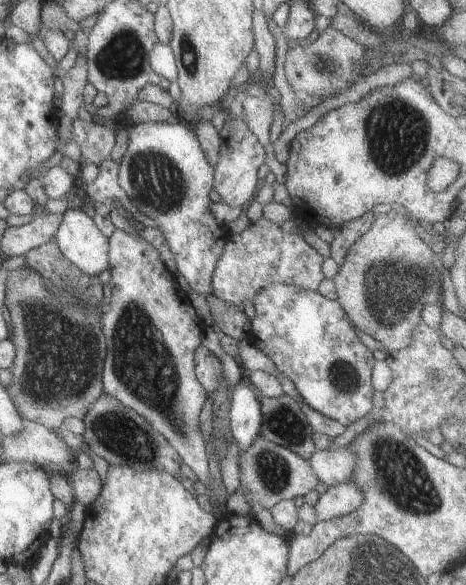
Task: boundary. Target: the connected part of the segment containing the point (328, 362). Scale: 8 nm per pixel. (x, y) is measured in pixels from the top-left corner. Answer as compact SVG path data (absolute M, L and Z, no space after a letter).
M271 283L257 293L253 304L255 317L250 320L250 342L293 381L297 392L310 407L346 428L374 408L373 394L376 390L372 383L372 370L376 359L357 336L354 324L337 300L293 285Z

